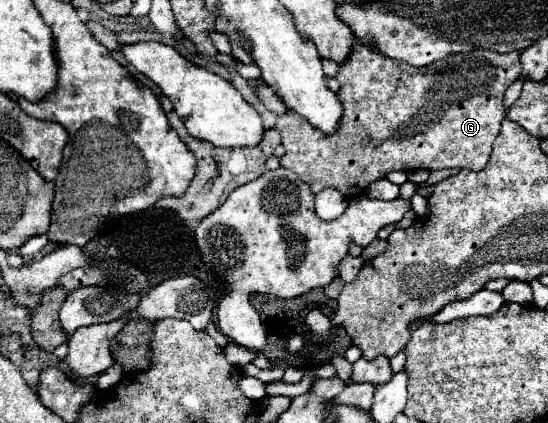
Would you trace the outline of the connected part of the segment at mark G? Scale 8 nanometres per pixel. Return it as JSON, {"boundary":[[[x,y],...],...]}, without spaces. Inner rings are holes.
{"boundary":[[[356,42],[350,60],[338,68],[336,76],[342,86],[338,98],[344,104],[344,116],[338,132],[334,136],[326,136],[314,130],[312,124],[306,124],[302,116],[294,116],[294,112],[278,116],[276,130],[282,134],[286,148],[280,164],[306,182],[314,194],[324,188],[336,188],[340,192],[346,188],[364,190],[368,184],[384,178],[392,170],[482,170],[490,160],[492,142],[496,140],[502,116],[506,114],[502,106],[504,92],[518,78],[518,56],[518,52],[498,54],[474,50],[462,56],[450,56],[426,68],[410,68],[408,64],[398,64],[398,60],[384,58],[380,52]]]}

